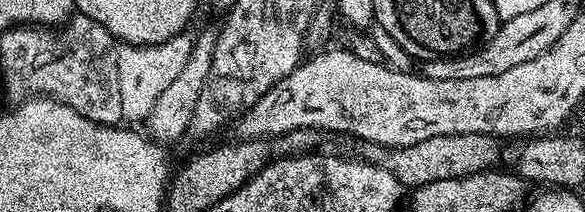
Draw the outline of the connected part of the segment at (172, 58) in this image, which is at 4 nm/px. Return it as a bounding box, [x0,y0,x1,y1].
[118,33,194,124]

